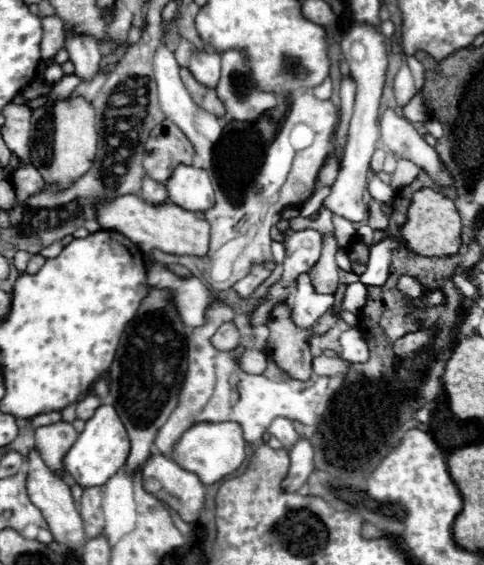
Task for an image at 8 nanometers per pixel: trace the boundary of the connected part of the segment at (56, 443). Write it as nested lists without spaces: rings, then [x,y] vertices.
[[[65,421],[35,429],[35,447],[39,449],[39,455],[43,457],[45,465],[51,471],[65,475],[63,453],[71,449],[71,445],[75,443],[75,437],[79,437],[77,431],[73,429],[71,423],[65,423]]]

